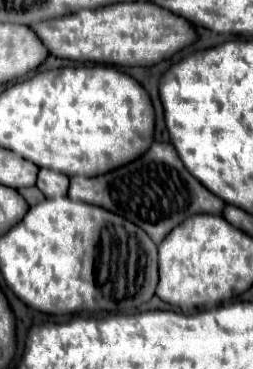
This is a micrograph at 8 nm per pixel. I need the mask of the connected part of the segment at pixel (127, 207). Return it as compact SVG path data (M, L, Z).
M155 141L149 151L135 161L117 167L109 173L97 177L75 175L69 183L69 197L77 201L85 201L107 211L113 211L127 221L133 221L137 227L145 229L145 233L159 243L175 225L185 221L195 213L211 213L221 215L225 203L205 189L181 163L177 151L169 143Z

